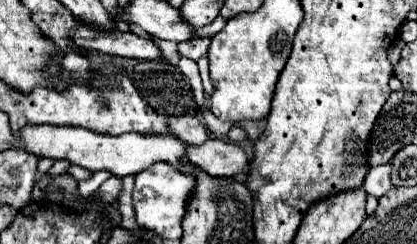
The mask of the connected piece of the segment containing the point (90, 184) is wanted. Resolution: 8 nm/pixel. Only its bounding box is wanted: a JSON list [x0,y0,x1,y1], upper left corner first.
[78,171,112,197]

